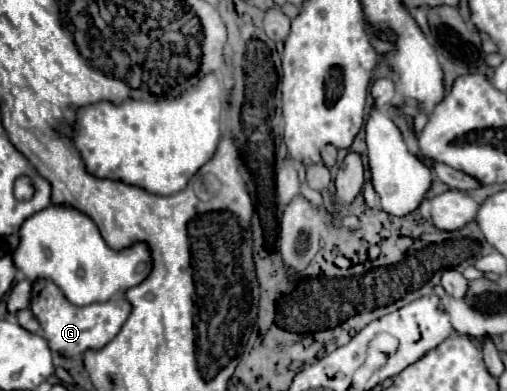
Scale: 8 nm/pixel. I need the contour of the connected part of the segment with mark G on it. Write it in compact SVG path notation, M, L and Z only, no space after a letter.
M36 280L32 284L30 310L42 324L42 332L50 344L50 350L64 356L76 356L76 354L86 352L88 348L98 350L104 344L108 344L120 332L132 306L126 298L114 296L106 302L94 302L94 304L78 308L60 292L60 288L52 280Z

